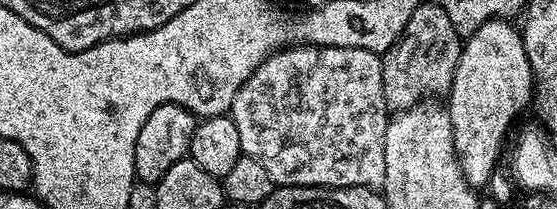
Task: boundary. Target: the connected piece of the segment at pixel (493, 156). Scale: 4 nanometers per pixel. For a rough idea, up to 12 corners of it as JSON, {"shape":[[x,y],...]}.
{"shape":[[489,19],[464,40],[447,96],[474,189],[498,170],[535,95],[521,31]]}

